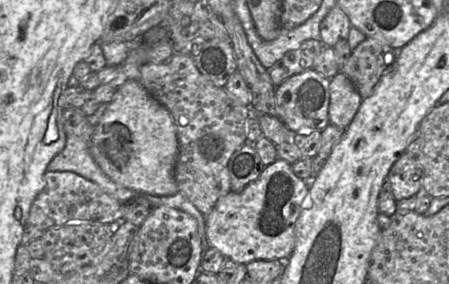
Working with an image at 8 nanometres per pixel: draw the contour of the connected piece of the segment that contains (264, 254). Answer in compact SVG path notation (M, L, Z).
M276 159L264 167L260 176L241 192L230 191L218 199L212 211L205 217L208 245L216 248L226 259L241 264L254 260L287 260L294 248L296 223L308 190L308 182L297 177L287 161Z

